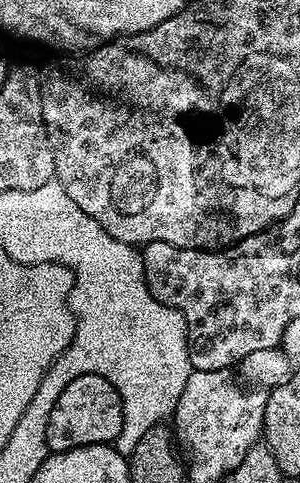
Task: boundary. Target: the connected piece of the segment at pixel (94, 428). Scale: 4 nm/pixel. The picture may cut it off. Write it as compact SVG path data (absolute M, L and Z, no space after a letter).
M80 376L59 394L59 402L55 402L55 410L51 410L51 422L47 422L47 446L53 454L96 444L113 446L122 430L123 406L115 388L101 376Z

